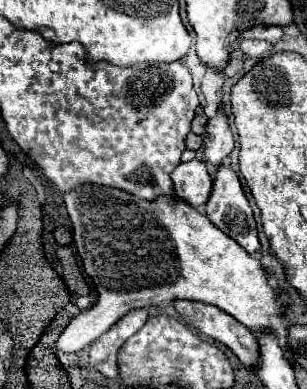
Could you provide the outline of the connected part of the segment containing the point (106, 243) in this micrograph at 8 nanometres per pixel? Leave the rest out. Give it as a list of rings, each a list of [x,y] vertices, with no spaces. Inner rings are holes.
[[[83,186],[79,190],[65,194],[63,198],[73,224],[73,240],[77,252],[83,260],[85,272],[93,278],[97,286],[99,300],[91,310],[81,312],[69,322],[69,326],[61,332],[61,336],[53,344],[57,352],[71,354],[85,350],[95,338],[107,332],[121,316],[125,316],[133,308],[157,306],[163,302],[173,302],[183,298],[215,304],[217,308],[225,310],[235,320],[239,320],[243,326],[247,326],[253,334],[273,332],[275,328],[269,322],[271,316],[277,316],[281,320],[285,318],[287,306],[279,302],[279,294],[269,284],[261,260],[245,252],[233,238],[223,234],[219,228],[213,228],[211,220],[205,214],[197,212],[183,200],[173,202],[169,198],[163,200],[159,198],[155,202],[145,202],[137,196],[105,186]]]

